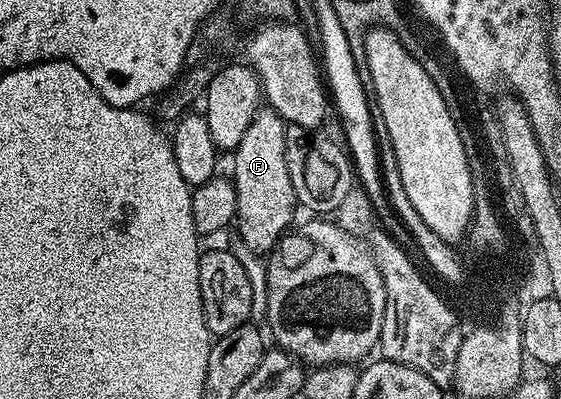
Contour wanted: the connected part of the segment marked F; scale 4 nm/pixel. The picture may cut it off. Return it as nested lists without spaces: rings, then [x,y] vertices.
[[[259,111],[252,126],[248,126],[244,138],[240,138],[240,146],[232,152],[232,179],[238,207],[236,229],[238,228],[238,236],[246,243],[250,252],[269,253],[295,223],[296,201],[292,190],[292,178],[288,178],[288,162],[284,162],[284,138],[287,127],[286,121],[277,112]]]

